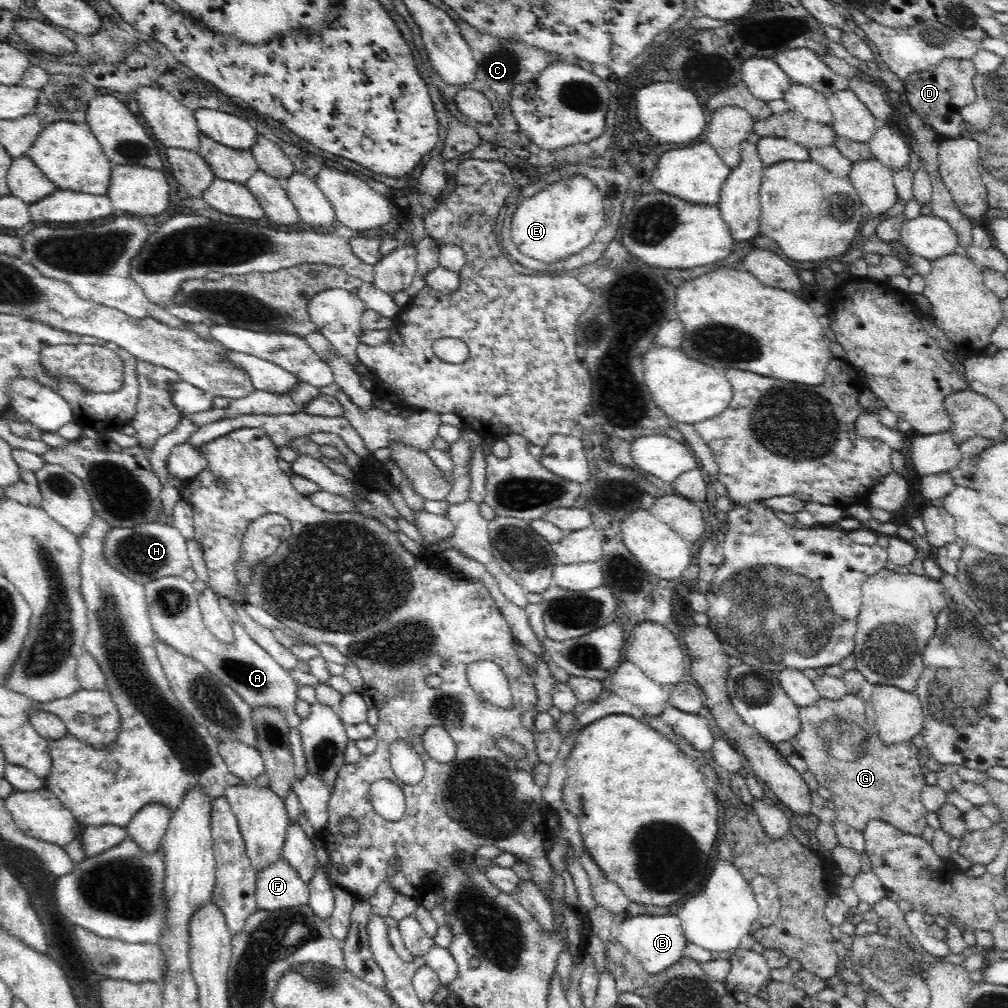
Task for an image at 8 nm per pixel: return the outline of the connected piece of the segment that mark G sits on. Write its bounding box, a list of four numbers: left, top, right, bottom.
[790,694,929,836]

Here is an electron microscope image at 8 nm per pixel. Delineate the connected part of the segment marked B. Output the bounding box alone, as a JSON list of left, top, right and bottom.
[615,913,687,975]

